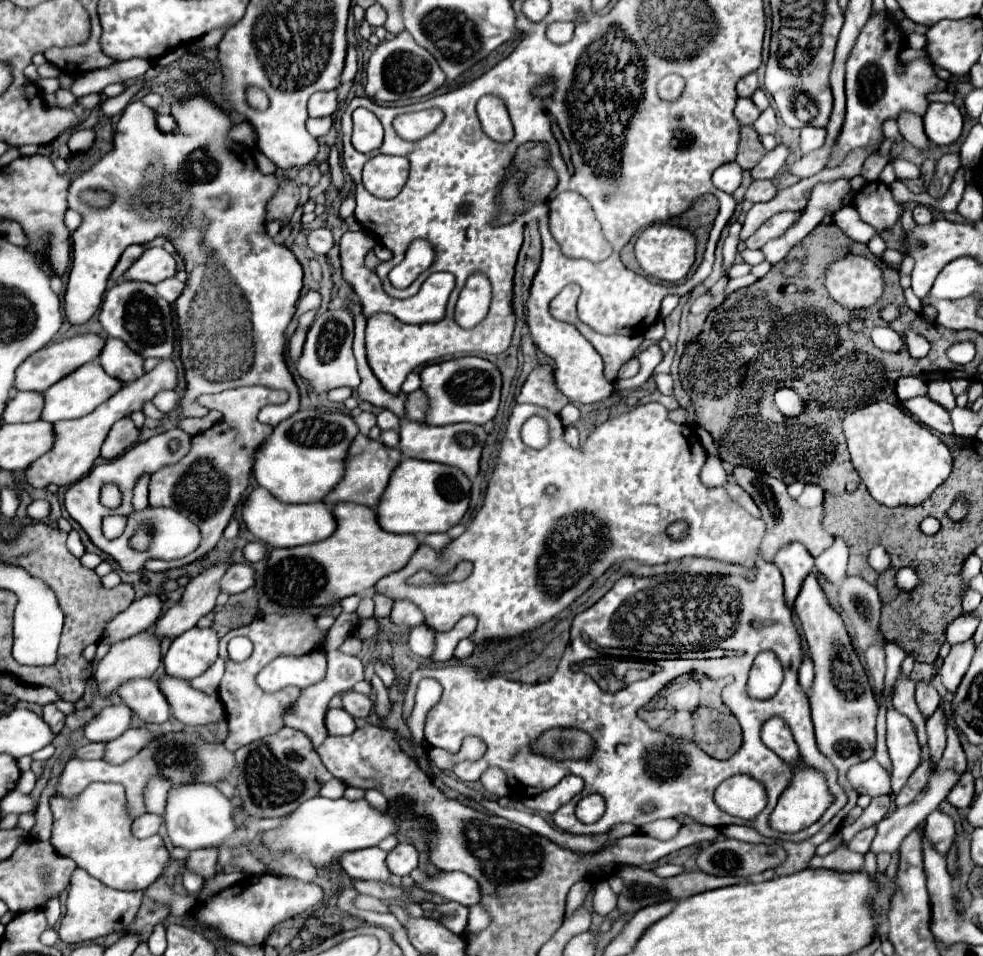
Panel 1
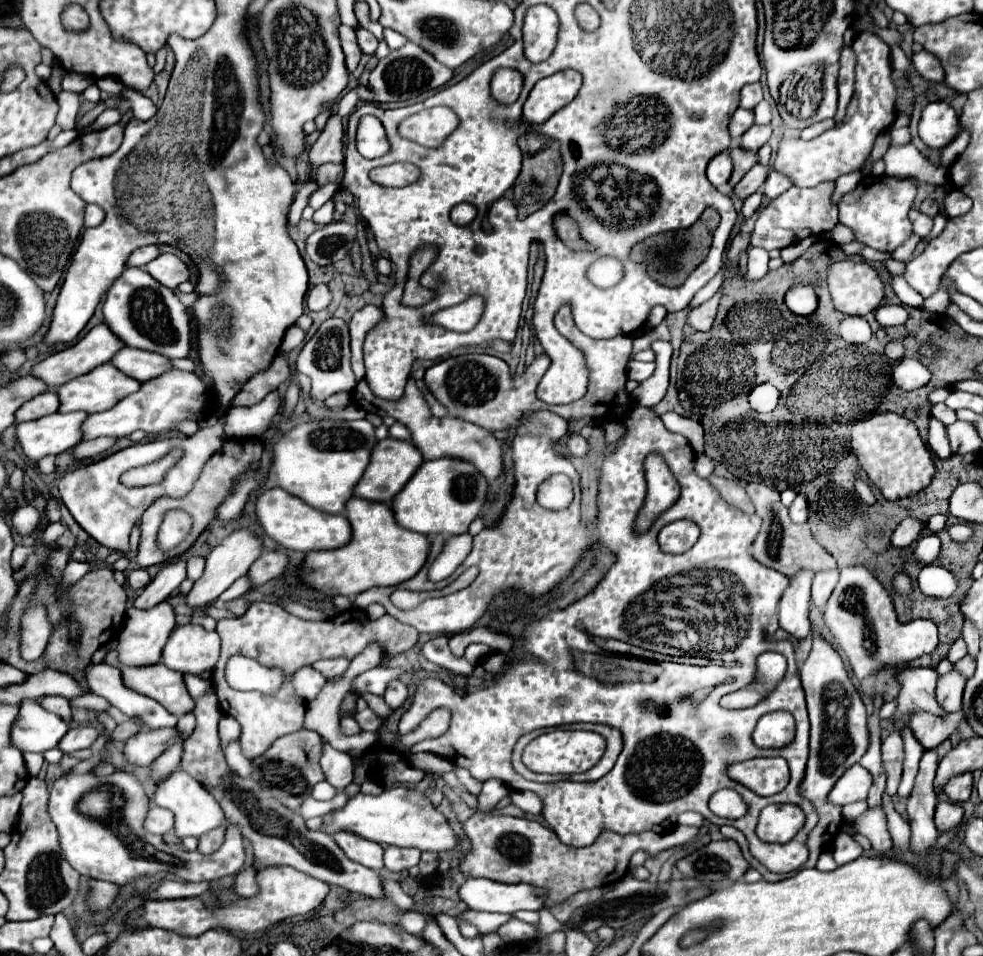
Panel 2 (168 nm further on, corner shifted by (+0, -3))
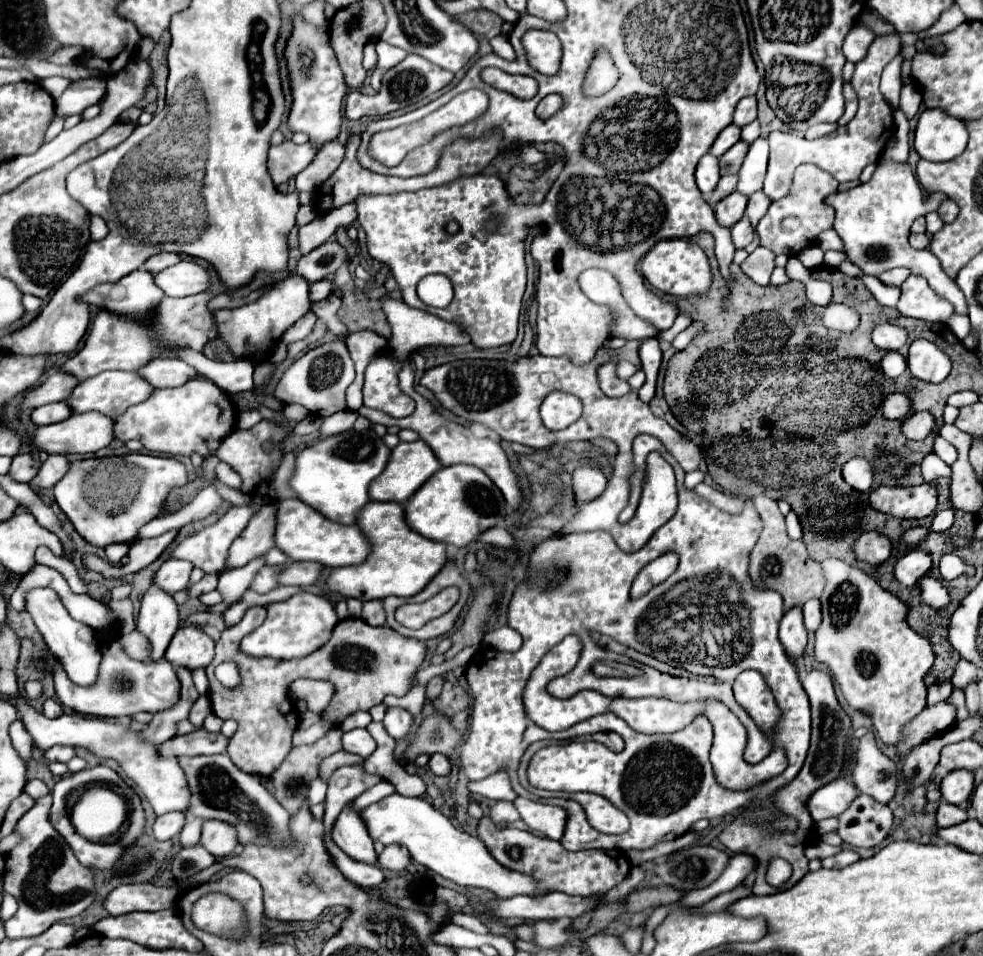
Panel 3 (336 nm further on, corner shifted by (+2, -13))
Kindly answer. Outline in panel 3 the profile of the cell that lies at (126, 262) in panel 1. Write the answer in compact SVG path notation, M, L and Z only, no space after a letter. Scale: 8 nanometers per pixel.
M159 253L159 255L149 257L149 259L145 261L143 269L155 275L155 273L159 273L159 271L163 271L163 269L167 269L167 267L171 267L171 265L175 265L175 263L179 263L179 261L181 261L181 257L179 257L177 253Z

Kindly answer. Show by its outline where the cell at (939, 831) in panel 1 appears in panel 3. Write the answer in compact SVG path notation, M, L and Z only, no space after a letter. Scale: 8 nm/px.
M941 803L937 809L937 827L953 827L959 825L967 819L967 811L951 805L951 803Z

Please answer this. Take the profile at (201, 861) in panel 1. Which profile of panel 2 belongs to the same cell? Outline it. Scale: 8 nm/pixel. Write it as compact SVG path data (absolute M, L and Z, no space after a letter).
M225 827L211 829L203 837L199 837L199 851L201 853L215 853L223 841L225 841Z

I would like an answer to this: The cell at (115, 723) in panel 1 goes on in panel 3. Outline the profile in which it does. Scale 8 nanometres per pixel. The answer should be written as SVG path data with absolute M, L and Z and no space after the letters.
M57 745L57 747L47 749L47 751L43 753L43 757L45 757L47 761L61 761L61 763L67 763L69 759L75 757L75 749L73 749L73 747L61 747L61 745Z

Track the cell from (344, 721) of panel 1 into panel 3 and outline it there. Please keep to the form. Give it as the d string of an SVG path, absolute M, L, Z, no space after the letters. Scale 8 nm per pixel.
M351 729L351 731L343 733L341 741L343 741L345 751L361 755L363 759L367 759L371 755L369 751L375 751L375 741L367 729Z

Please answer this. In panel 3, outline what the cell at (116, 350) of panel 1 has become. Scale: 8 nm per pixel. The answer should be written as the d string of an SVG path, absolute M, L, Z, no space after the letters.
M159 357L149 361L149 365L137 369L137 375L145 377L145 381L149 381L153 387L179 387L185 381L193 379L197 371L179 359Z

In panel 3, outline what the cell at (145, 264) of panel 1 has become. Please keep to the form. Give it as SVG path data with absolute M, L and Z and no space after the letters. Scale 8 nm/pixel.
M181 261L155 275L155 285L163 289L167 297L197 295L209 287L209 277L203 267L191 261Z

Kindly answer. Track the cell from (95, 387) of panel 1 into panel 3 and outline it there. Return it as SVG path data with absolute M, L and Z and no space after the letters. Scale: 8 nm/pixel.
M105 371L105 373L97 375L97 377L81 381L73 389L73 393L69 395L67 405L71 407L73 413L99 411L99 413L103 413L103 415L107 415L111 419L117 419L119 415L123 415L127 411L127 407L145 401L151 393L153 393L153 387L133 371Z

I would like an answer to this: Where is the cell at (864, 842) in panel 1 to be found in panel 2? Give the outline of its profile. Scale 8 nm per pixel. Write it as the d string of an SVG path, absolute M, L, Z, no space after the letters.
M839 833L835 839L835 849L833 849L833 859L837 865L845 865L849 861L855 861L857 857L863 855L863 847L851 839L851 835Z

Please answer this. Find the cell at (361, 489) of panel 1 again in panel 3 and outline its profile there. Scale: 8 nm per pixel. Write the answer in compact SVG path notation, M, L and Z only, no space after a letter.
M419 439L413 443L399 443L393 449L393 457L389 457L389 465L373 485L369 485L369 499L371 501L397 501L405 503L437 469L441 469L433 451Z

